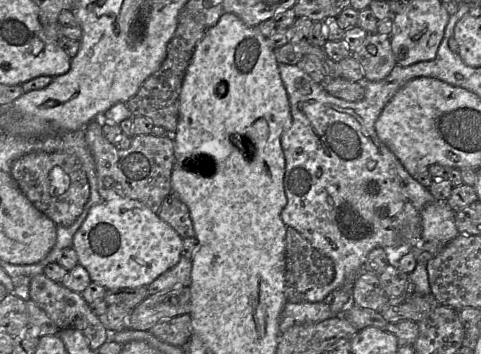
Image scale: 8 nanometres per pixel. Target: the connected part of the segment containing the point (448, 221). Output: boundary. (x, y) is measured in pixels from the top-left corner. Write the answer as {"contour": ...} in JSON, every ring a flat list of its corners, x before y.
{"contour":[[433,201,421,212,421,238,425,244,447,245,459,232,455,223,455,211,446,201]]}

